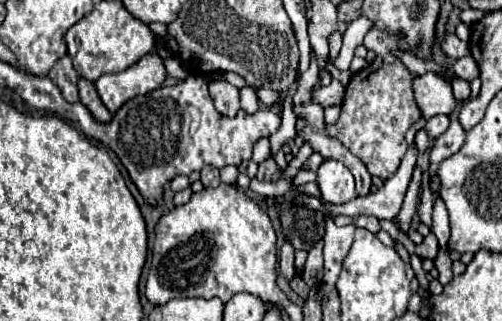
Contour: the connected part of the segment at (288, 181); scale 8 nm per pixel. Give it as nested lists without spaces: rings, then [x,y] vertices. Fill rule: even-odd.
[[[304,143],[304,147],[302,147],[302,149],[298,151],[298,155],[288,163],[288,167],[284,169],[284,173],[282,173],[282,177],[280,177],[278,181],[266,183],[266,181],[252,179],[252,181],[250,181],[250,191],[258,193],[258,195],[264,195],[264,197],[280,197],[280,195],[284,195],[284,193],[290,189],[290,185],[292,185],[296,173],[300,171],[300,167],[306,163],[306,159],[308,159],[310,155],[312,155],[312,149],[310,149],[310,145]]]

